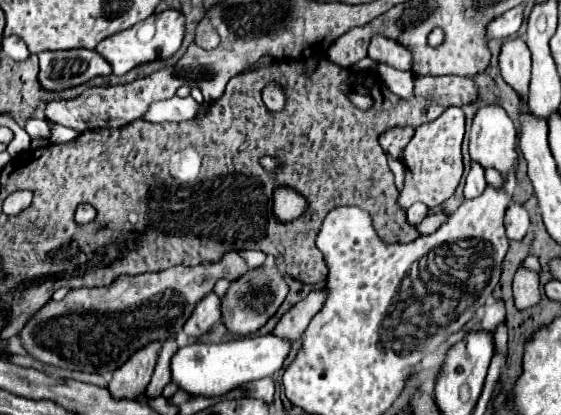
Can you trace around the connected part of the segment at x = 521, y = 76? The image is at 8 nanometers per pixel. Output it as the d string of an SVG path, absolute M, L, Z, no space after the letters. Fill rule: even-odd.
M512 38L500 50L500 74L518 92L528 94L530 84L530 50L522 38Z

